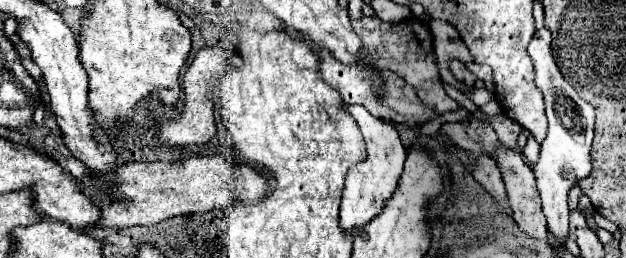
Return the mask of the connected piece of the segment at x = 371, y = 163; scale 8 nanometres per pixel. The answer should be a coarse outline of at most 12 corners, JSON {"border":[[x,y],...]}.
{"border":[[346,106],[366,160],[346,176],[340,228],[380,214],[402,174],[406,148],[390,122]]}

